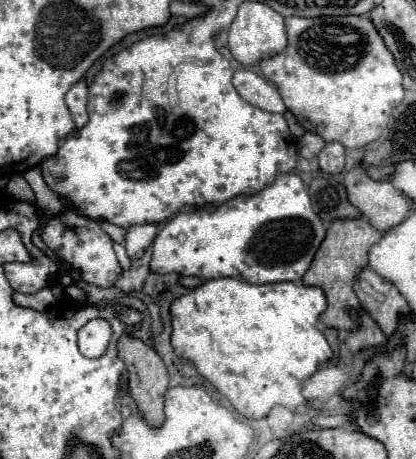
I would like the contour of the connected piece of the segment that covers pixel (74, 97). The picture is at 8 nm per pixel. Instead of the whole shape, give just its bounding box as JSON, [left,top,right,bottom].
[65,77,89,129]

